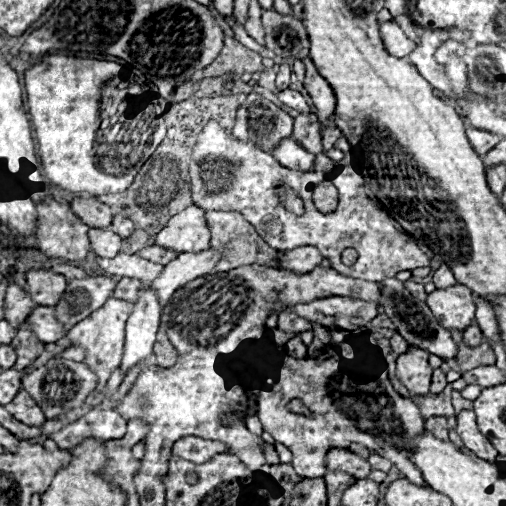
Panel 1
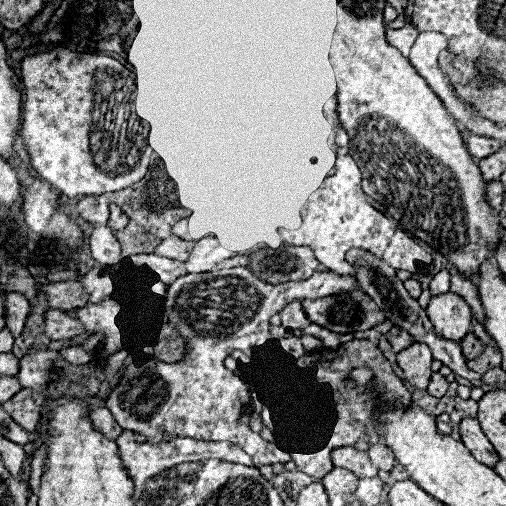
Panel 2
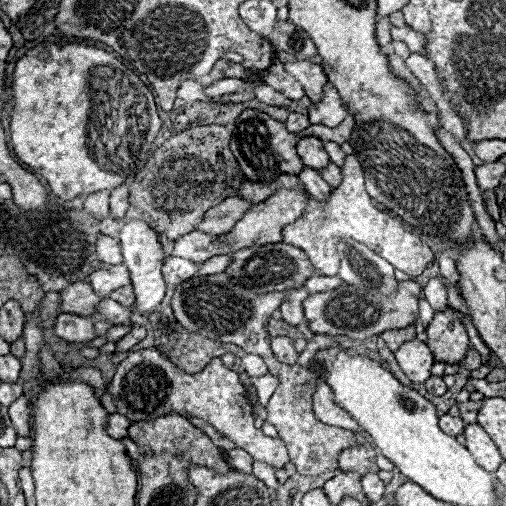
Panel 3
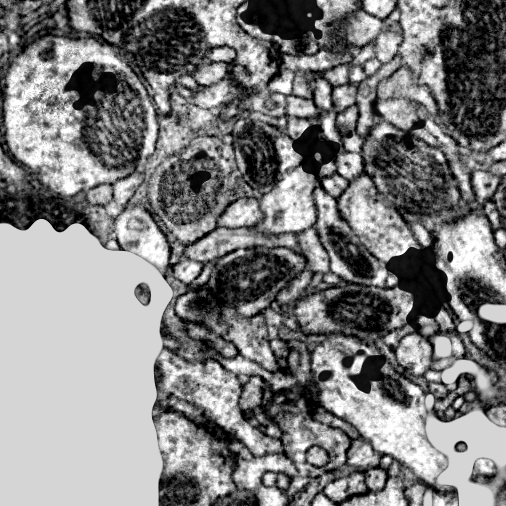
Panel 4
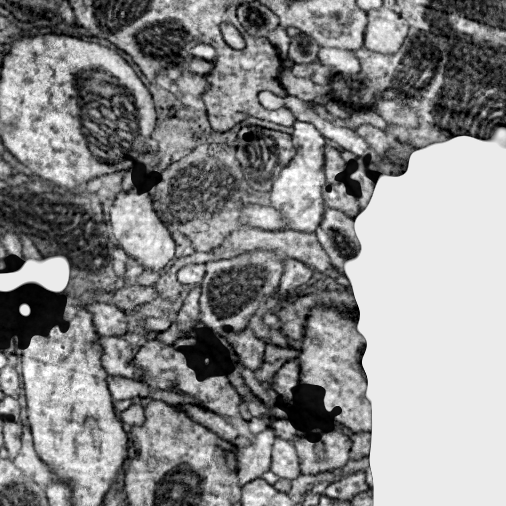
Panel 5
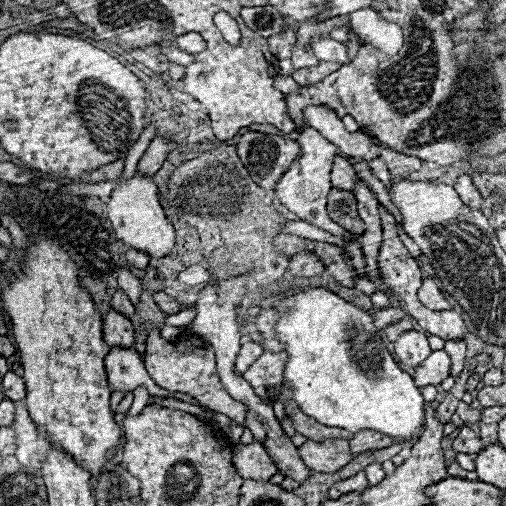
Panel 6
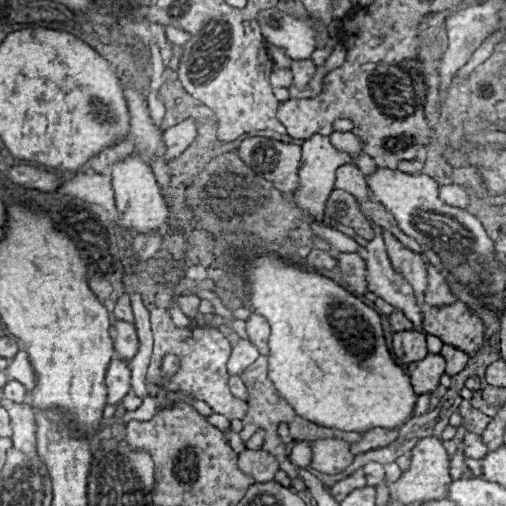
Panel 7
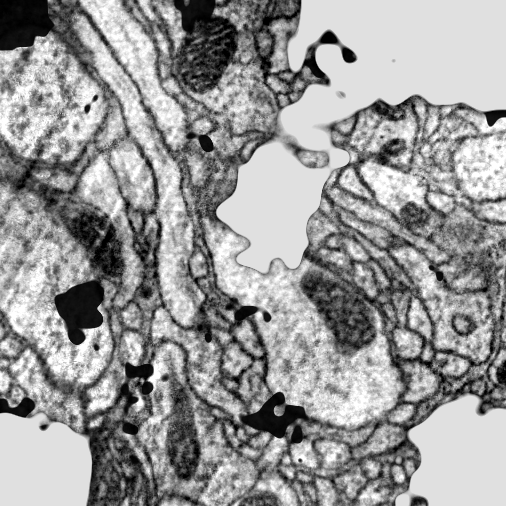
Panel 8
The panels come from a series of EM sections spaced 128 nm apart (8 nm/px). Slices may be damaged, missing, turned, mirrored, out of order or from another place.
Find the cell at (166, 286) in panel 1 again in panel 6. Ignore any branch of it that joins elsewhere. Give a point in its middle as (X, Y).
(303, 189)

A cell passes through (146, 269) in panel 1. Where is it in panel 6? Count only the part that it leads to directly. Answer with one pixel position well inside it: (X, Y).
(194, 275)

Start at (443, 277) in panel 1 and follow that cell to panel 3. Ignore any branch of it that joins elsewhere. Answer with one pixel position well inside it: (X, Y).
(436, 293)

